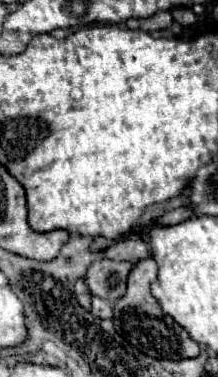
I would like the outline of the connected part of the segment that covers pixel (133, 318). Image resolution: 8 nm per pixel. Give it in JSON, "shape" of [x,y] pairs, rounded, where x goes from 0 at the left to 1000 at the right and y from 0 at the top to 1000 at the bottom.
{"shape":[[[697,682],[633,692],[587,735],[587,767],[578,782],[541,798],[523,798],[523,873],[550,883],[587,910],[606,910],[624,926],[642,926],[679,947],[716,952],[780,952],[780,958],[835,958],[881,952],[917,942],[917,915],[862,894],[862,883],[780,841],[761,836],[725,798],[688,777],[697,745],[716,745],[716,692]]]}

